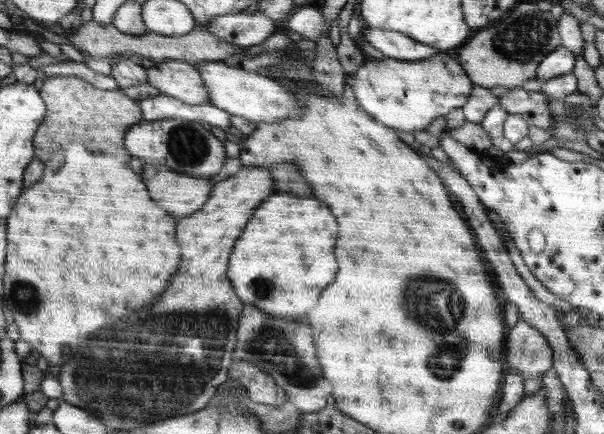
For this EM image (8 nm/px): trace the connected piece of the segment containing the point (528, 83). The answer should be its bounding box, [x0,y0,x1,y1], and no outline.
[522,44,576,92]

